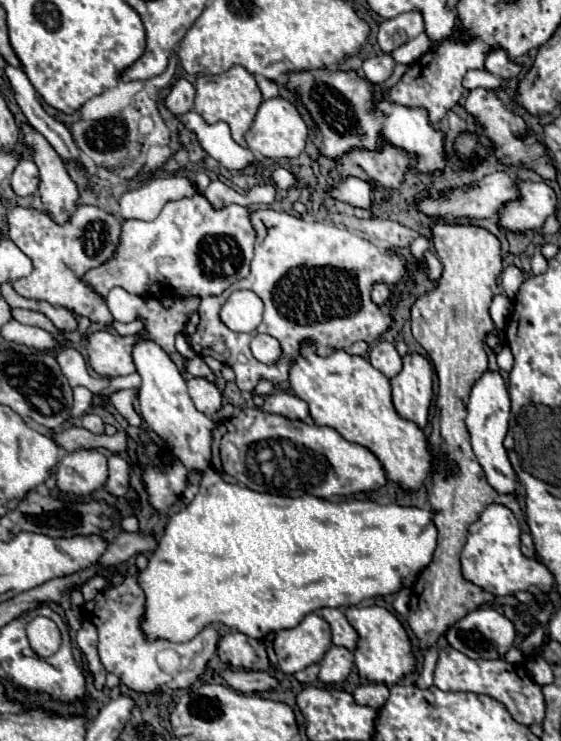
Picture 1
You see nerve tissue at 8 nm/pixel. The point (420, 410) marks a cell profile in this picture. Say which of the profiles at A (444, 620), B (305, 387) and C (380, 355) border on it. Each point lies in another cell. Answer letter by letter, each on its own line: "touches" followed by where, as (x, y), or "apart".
A: touches (431, 364)
B: touches (397, 412)
C: touches (400, 370)

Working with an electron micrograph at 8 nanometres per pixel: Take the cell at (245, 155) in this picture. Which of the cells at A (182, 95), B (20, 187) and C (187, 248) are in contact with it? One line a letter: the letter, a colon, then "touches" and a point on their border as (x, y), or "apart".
A: touches (184, 112)
B: apart
C: apart

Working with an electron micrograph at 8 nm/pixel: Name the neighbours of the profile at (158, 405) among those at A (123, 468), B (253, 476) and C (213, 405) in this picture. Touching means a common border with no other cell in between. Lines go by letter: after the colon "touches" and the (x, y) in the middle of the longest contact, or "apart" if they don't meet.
A: apart
B: touches (211, 445)
C: touches (194, 404)

